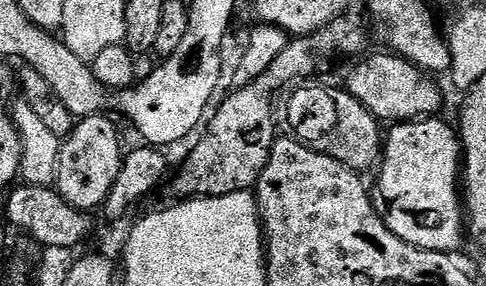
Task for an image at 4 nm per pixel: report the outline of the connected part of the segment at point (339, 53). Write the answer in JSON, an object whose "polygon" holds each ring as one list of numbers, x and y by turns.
{"polygon":[[337,17,329,25,322,26,317,33,289,40,285,50,260,78,237,88,215,106,199,134,200,142,189,151,184,166,177,171,176,178,172,181,173,198,226,196,232,192,251,190,255,186,270,159,272,146,278,140,276,117,272,114,272,96,283,85,291,86,301,79,311,78,308,76,327,57,355,58,365,52,363,49,368,45,368,37,364,34,363,27,358,22,351,21,350,17]]}

